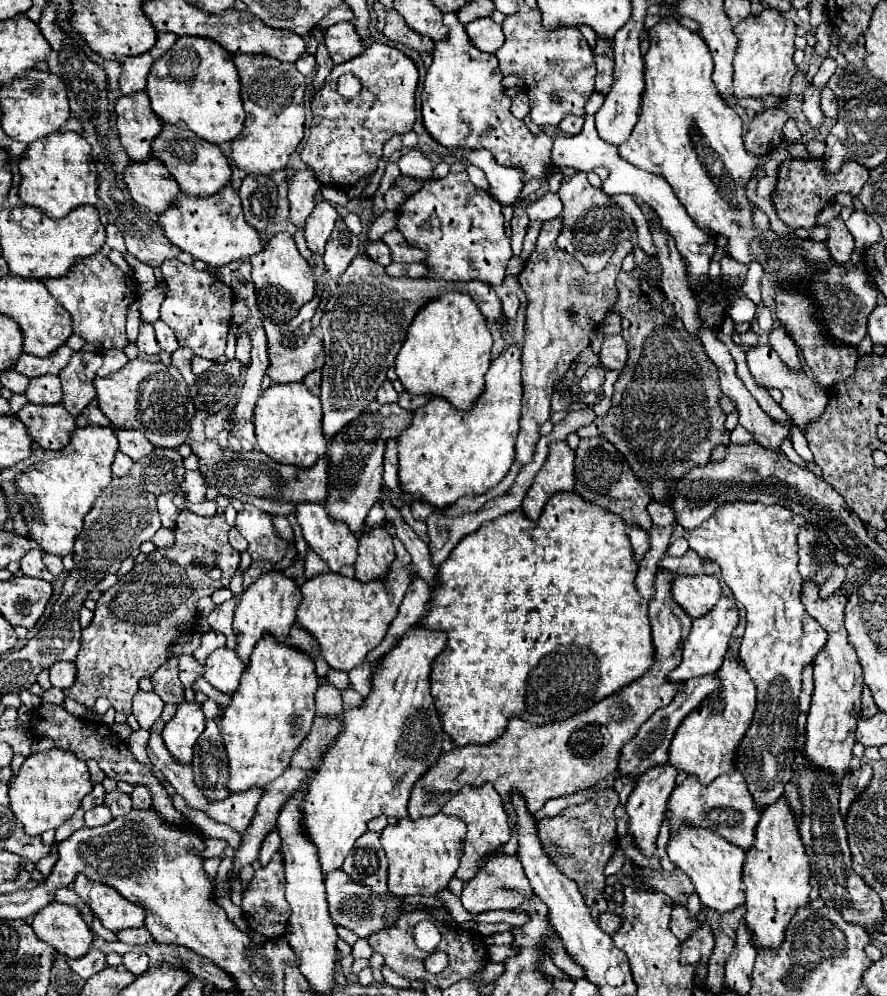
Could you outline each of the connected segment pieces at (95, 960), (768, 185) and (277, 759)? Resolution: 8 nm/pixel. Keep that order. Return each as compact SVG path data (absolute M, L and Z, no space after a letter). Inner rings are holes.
M91 947L87 955L79 957L79 959L67 959L67 963L71 965L71 969L81 977L81 979L89 979L93 973L101 971L107 967L105 963L105 953Z
M763 177L759 179L759 185L757 185L757 195L759 197L771 197L771 193L775 191L777 179L775 177Z
M265 633L249 657L239 689L223 711L221 735L229 757L227 787L233 793L255 785L265 787L277 779L311 731L315 717L313 695L317 691L315 665L307 653L289 647L285 641L277 641L271 633Z

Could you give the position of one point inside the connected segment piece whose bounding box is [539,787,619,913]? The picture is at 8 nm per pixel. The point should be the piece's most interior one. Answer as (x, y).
(580, 840)

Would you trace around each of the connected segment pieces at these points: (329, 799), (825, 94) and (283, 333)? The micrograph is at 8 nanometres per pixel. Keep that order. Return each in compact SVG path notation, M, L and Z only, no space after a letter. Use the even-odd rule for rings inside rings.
M421 625L409 627L399 643L385 653L371 679L371 691L357 707L345 707L341 713L341 733L335 737L335 743L329 745L323 761L317 769L315 779L309 785L309 793L303 801L303 823L307 835L319 849L319 861L323 873L339 869L345 855L353 849L357 837L367 831L367 821L379 815L385 817L407 817L407 805L413 785L423 777L431 765L441 757L443 741L447 733L443 731L439 711L431 697L431 665L435 657L447 647L447 633L423 629Z
M825 85L823 87L823 91L821 91L821 109L823 109L823 115L825 117L837 117L837 113L839 113L839 107L837 107L837 99L835 99L835 95L831 93L831 89Z
M263 319L263 327L267 333L267 341L269 341L269 361L271 361L267 373L275 383L303 381L305 375L325 365L325 351L323 351L323 345L319 343L323 341L321 337L313 333L305 337L299 329L289 329L287 323L273 323L269 319Z

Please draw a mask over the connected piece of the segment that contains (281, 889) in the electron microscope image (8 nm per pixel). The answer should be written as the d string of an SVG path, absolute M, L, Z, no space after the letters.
M275 853L267 867L261 867L259 871L255 871L253 879L249 881L249 885L243 893L241 909L243 909L243 917L249 923L249 927L253 931L265 935L267 939L281 937L285 933L285 925L289 921L291 911L289 911L289 903L285 901L285 871L283 871L281 853Z

